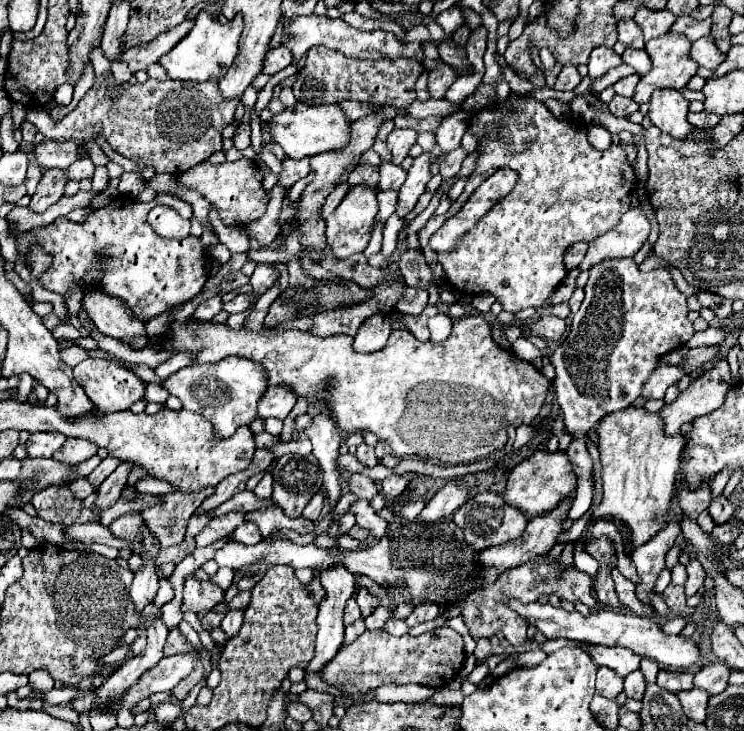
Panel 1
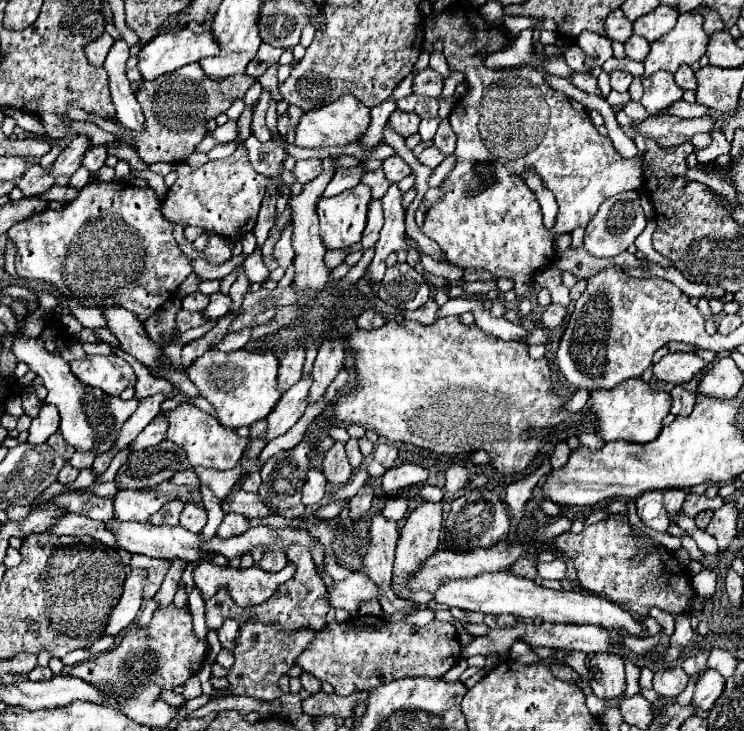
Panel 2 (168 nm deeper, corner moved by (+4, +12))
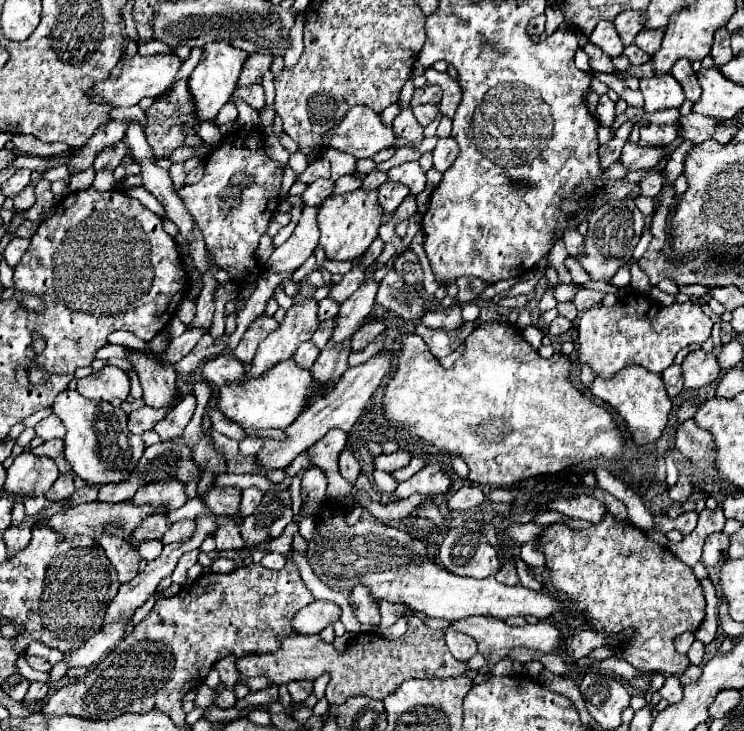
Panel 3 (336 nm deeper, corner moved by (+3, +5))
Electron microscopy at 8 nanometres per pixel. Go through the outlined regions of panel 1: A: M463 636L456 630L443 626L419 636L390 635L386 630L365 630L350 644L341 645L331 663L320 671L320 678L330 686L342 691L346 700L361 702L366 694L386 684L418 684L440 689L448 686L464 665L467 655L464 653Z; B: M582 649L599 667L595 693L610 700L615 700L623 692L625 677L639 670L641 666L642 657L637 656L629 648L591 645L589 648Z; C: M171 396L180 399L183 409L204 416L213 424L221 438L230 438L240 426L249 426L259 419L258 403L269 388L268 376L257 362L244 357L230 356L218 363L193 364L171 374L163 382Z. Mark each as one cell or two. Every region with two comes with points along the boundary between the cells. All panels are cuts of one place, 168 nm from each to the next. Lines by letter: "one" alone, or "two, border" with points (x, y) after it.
A: one
B: two, border (599, 667), (605, 665), (618, 675), (624, 677)
C: one

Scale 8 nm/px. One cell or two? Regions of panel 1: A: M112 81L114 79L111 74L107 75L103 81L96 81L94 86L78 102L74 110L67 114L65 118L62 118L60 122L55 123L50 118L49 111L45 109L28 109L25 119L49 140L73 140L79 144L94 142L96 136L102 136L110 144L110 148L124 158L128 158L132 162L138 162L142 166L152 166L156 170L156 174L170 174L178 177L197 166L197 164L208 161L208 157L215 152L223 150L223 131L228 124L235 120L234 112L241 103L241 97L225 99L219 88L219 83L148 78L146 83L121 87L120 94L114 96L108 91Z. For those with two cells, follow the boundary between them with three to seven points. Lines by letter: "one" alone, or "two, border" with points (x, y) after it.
A: one

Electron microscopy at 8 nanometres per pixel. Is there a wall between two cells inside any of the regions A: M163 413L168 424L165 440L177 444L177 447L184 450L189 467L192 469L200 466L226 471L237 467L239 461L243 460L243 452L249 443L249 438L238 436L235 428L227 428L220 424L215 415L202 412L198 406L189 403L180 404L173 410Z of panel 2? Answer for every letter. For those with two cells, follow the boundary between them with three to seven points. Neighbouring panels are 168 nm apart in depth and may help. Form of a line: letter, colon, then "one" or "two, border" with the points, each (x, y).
A: one

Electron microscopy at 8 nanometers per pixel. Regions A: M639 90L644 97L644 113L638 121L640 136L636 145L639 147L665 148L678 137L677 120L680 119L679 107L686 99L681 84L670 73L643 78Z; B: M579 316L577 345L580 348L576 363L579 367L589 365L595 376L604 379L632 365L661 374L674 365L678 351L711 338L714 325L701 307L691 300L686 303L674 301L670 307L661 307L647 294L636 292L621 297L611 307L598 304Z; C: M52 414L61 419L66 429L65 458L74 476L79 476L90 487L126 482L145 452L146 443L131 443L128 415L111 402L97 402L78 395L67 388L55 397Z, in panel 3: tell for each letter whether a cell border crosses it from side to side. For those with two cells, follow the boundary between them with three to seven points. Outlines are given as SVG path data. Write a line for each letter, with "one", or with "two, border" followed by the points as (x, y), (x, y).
A: two, border (677, 110), (664, 109), (645, 112)
B: one
C: one

